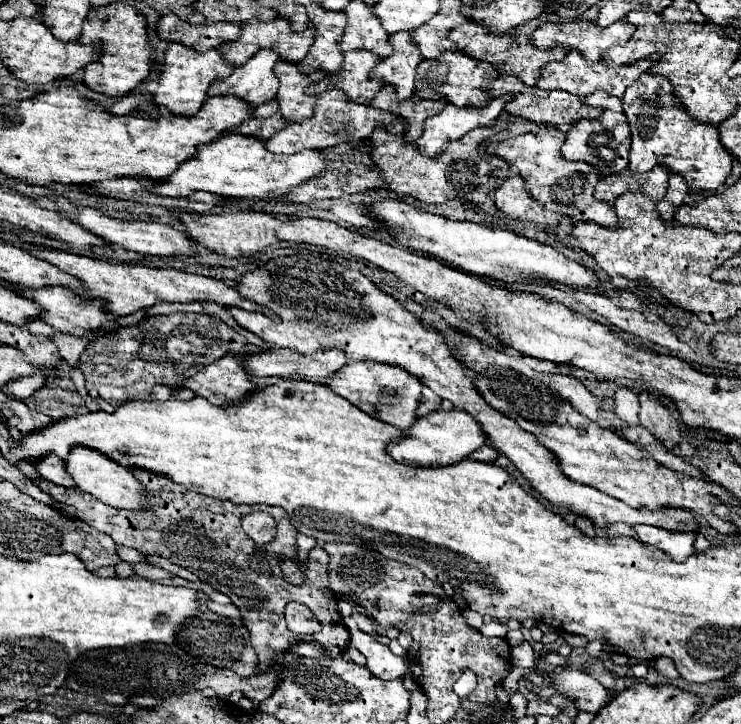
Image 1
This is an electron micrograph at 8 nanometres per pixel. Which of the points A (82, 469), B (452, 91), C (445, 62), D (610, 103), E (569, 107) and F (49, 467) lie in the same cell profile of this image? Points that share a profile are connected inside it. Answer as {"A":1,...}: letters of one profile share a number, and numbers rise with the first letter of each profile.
{"A":1,"B":2,"C":2,"D":3,"E":4,"F":5}

